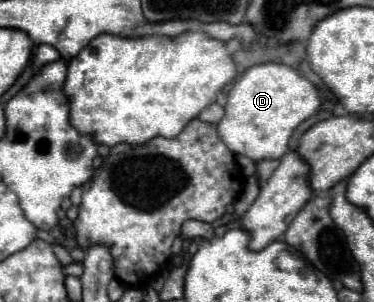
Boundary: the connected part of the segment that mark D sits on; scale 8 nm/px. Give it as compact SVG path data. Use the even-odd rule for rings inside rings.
M279 63L253 65L231 87L223 121L217 123L217 133L235 155L245 155L253 161L279 159L287 151L293 129L315 115L319 105L319 91L295 69Z

